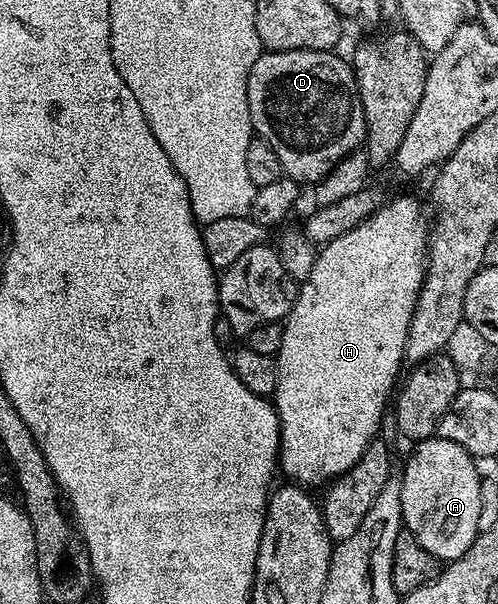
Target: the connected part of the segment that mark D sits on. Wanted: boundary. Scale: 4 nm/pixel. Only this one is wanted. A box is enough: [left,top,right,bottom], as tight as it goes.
[250,50,366,184]

